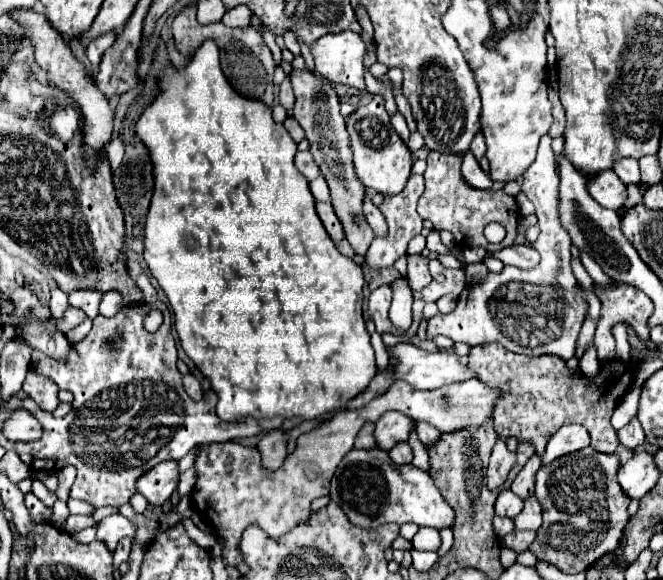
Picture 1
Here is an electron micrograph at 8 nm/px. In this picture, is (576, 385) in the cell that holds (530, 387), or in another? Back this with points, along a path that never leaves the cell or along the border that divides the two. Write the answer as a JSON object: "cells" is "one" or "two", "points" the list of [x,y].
{"cells":"one","points":[[553,389]]}

